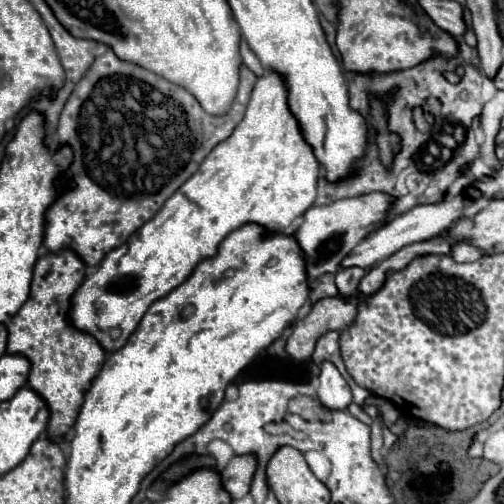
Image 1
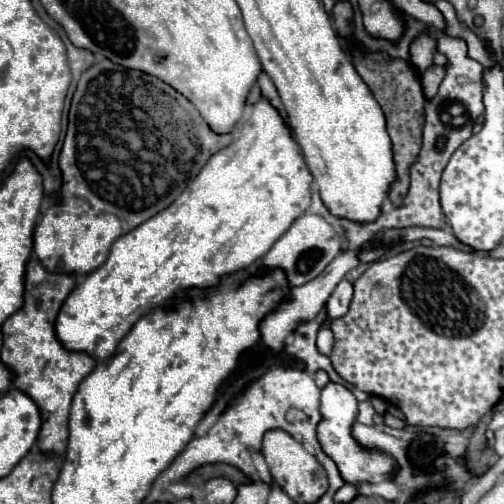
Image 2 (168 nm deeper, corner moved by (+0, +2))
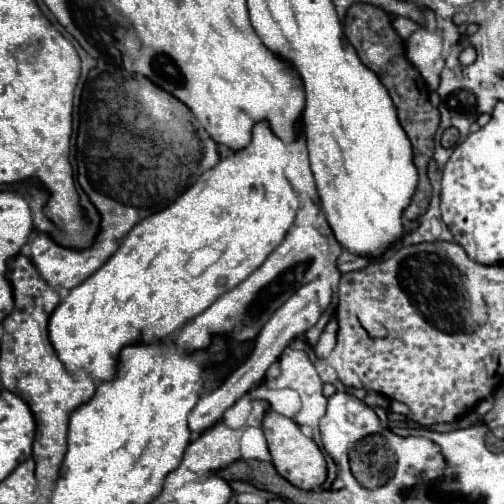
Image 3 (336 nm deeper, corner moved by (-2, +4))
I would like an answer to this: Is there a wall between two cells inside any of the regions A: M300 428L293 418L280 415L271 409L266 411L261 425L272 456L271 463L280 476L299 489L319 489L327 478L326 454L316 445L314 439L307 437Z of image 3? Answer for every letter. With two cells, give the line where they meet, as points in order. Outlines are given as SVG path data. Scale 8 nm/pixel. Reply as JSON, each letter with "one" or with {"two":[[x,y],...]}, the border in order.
{"A":"one"}

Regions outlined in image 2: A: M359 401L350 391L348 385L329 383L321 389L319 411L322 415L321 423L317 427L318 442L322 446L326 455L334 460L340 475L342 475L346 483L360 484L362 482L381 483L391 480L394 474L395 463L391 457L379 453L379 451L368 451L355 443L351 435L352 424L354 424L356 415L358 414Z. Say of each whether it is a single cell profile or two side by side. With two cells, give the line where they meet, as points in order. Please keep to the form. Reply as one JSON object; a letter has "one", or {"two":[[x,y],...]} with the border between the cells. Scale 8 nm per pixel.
{"A":"one"}

